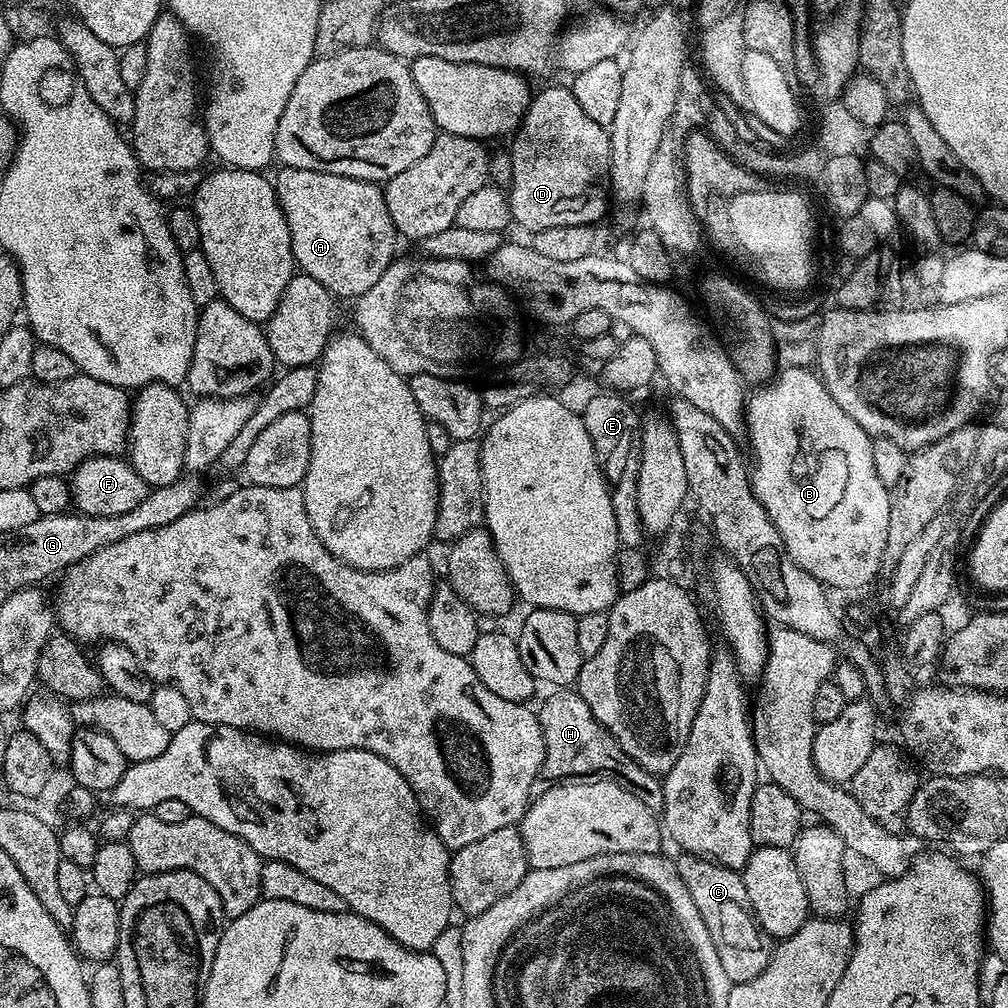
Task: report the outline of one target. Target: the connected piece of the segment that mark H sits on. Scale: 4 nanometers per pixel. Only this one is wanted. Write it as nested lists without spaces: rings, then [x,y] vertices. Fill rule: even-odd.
[[[556,690],[553,692],[556,693],[546,697],[544,705],[538,708],[540,729],[544,739],[544,761],[540,767],[540,776],[548,779],[548,782],[559,782],[565,778],[592,778],[597,774],[603,774],[607,779],[614,780],[626,790],[630,790],[630,794],[634,794],[634,798],[639,798],[649,810],[659,813],[664,807],[664,785],[661,777],[642,770],[642,766],[638,766],[638,762],[634,762],[634,758],[630,758],[630,754],[626,754],[622,746],[618,746],[618,742],[602,727],[598,718],[594,718],[590,706],[586,706],[579,691]]]

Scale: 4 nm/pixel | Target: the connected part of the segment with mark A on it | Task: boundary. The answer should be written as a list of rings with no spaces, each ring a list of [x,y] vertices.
[[[281,167],[279,171],[274,187],[290,230],[295,267],[322,282],[333,297],[366,294],[397,255],[398,233],[386,210],[383,187],[318,170]]]

